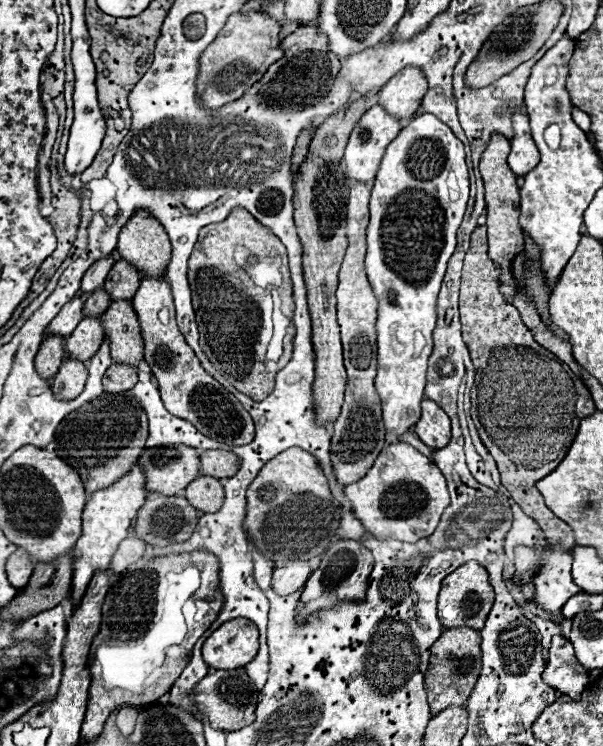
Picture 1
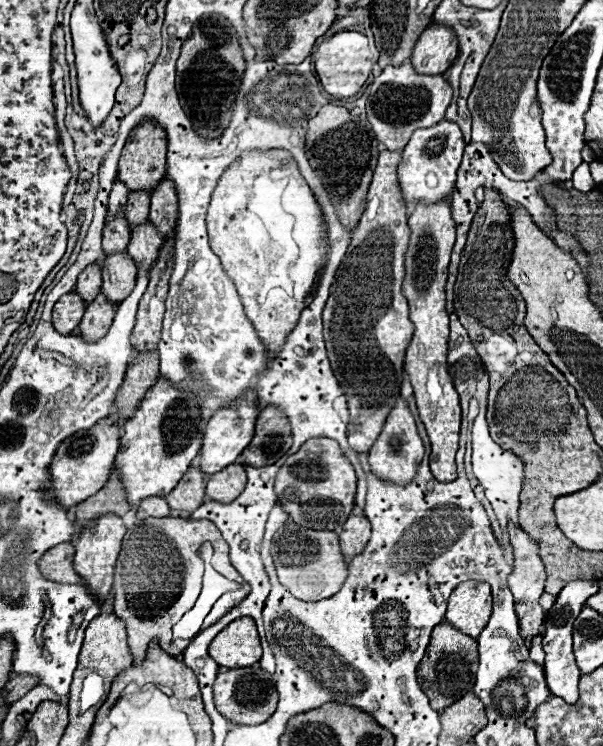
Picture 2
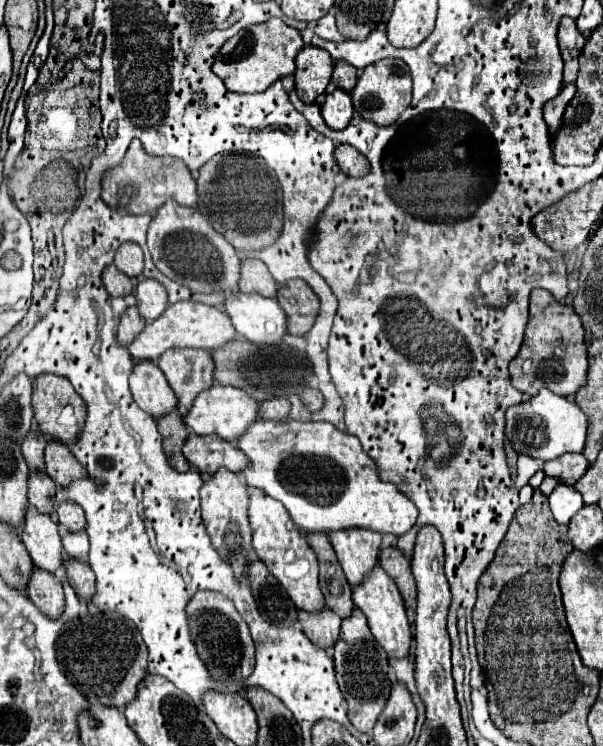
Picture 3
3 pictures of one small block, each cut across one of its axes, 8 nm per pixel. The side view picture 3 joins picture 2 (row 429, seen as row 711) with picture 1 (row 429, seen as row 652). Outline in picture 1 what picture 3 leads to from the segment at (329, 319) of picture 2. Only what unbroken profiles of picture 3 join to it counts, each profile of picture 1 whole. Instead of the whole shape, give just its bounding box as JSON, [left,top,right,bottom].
[330,182,384,486]

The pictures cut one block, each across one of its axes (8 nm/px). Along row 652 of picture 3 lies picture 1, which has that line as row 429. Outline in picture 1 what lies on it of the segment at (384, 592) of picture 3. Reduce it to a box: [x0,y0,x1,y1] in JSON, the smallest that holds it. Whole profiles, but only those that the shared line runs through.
[366,114,468,434]

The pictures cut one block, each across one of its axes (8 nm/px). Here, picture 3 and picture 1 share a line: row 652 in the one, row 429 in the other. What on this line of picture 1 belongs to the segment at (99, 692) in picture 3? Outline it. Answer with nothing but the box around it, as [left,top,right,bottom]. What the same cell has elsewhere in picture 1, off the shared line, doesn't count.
[56,394,148,496]

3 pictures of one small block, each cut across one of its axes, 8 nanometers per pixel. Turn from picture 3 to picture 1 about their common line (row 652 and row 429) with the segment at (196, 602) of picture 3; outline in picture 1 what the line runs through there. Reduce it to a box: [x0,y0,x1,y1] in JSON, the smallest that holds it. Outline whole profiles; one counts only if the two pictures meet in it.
[132,276,254,444]

